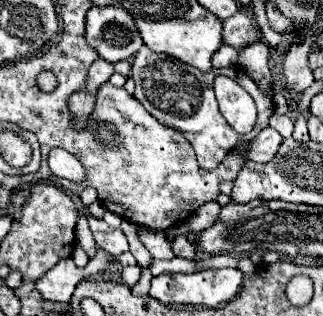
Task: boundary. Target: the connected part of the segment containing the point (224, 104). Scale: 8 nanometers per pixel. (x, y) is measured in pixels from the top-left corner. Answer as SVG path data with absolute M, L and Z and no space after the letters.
M216 77L214 91L216 91L220 112L228 124L240 135L249 133L257 120L254 99L236 81L228 77Z

